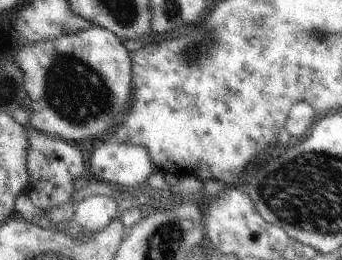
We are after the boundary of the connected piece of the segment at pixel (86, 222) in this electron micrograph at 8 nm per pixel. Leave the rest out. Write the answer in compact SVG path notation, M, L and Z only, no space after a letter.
M93 195L75 205L73 220L88 233L96 235L117 218L124 206L119 199L107 195Z

